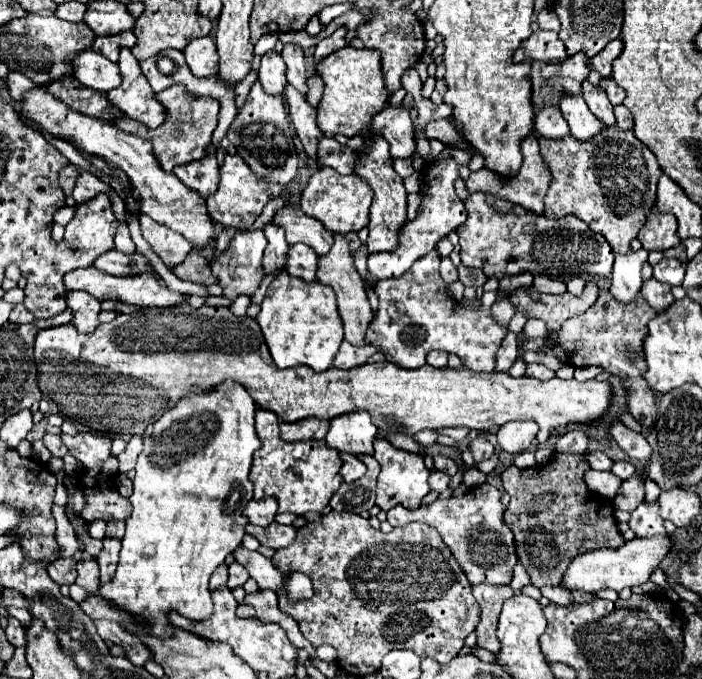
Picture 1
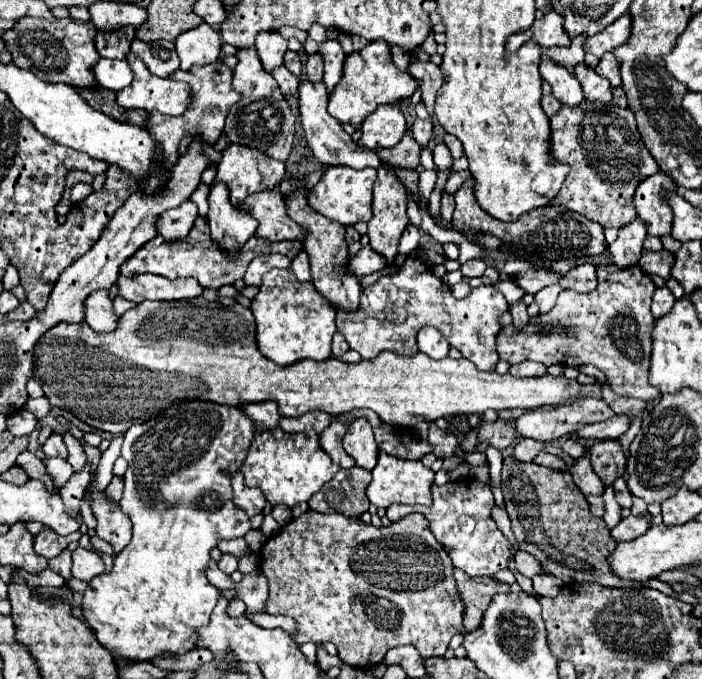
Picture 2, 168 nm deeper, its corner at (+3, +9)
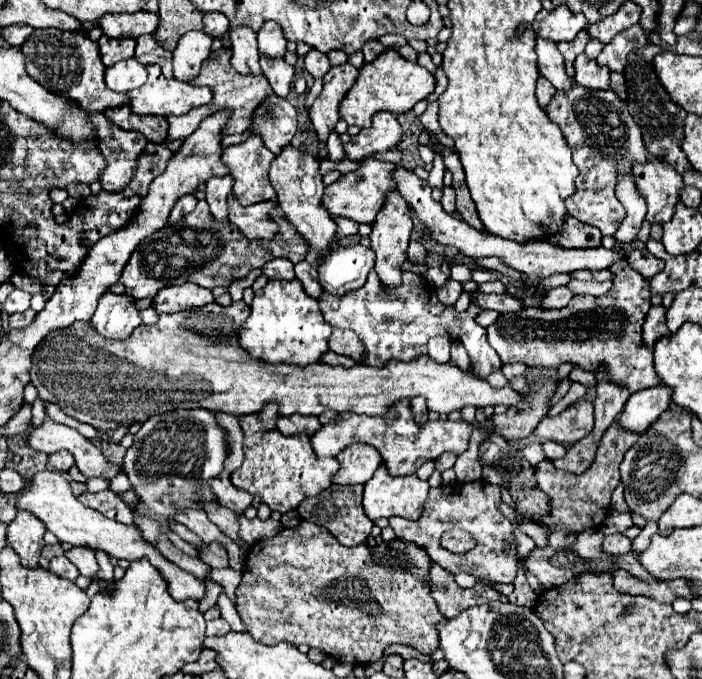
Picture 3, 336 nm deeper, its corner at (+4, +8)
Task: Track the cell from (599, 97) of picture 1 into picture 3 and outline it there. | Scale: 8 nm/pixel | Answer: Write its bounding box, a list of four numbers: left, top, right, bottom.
[574,53,610,89]

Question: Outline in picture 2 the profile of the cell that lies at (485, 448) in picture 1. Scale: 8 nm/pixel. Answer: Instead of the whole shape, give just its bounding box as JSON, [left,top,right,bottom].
[477,420,517,450]

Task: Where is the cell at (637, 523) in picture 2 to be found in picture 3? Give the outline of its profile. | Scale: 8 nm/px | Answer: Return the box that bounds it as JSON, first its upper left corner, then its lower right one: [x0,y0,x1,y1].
[602,533,630,555]

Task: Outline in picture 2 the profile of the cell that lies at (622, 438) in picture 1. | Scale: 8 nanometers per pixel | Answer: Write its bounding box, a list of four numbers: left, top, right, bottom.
[515,398,615,442]

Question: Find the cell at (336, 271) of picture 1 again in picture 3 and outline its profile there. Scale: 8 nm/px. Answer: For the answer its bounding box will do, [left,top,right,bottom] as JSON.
[268,145,336,267]

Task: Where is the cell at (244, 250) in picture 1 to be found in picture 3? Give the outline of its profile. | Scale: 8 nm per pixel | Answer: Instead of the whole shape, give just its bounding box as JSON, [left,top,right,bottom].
[206,175,232,223]

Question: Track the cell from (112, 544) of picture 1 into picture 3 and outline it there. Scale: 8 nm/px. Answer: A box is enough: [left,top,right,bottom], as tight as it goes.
[78,489,134,525]

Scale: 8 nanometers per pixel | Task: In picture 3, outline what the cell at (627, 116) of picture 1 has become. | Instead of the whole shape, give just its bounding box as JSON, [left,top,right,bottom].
[610,73,626,101]

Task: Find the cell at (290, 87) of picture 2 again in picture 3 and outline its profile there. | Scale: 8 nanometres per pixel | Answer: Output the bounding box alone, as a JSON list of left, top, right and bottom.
[260,55,294,97]

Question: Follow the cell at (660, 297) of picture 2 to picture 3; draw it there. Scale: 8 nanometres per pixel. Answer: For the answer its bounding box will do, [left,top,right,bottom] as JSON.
[642,305,668,349]

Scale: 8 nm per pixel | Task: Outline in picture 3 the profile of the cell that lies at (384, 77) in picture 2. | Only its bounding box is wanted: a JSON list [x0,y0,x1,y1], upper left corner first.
[340,49,436,127]

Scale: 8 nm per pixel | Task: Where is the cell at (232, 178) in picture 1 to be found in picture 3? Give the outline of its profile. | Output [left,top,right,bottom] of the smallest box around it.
[222,135,276,207]

